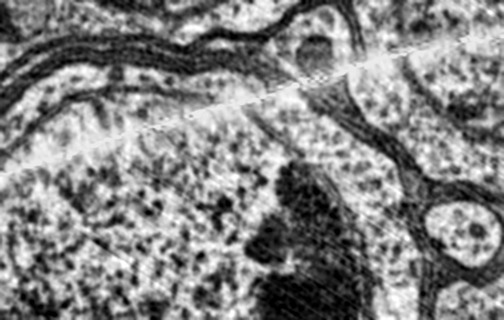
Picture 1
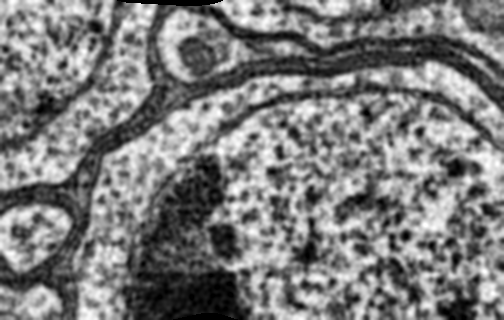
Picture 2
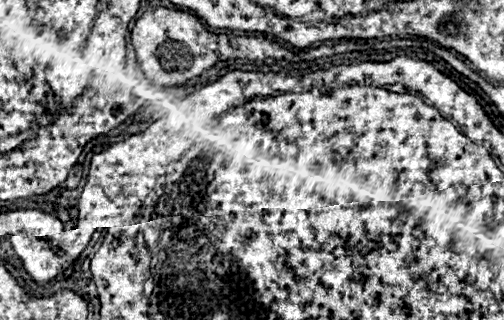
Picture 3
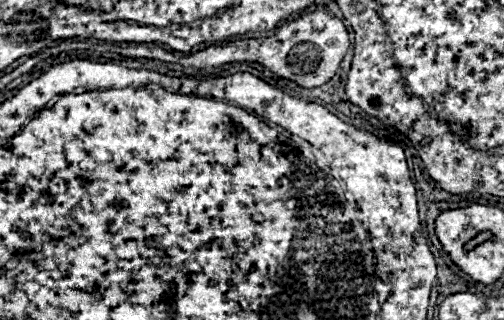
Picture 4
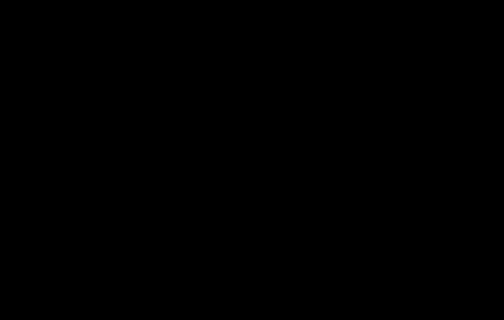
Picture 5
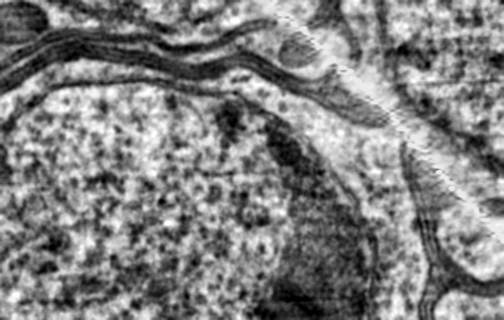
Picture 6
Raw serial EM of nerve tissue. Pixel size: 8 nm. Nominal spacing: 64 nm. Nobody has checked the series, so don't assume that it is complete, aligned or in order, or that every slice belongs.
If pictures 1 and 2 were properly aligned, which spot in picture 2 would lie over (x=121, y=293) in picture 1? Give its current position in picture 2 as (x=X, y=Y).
(x=376, y=292)

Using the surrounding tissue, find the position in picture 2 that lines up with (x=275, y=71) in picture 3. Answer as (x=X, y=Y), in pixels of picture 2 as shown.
(x=298, y=73)

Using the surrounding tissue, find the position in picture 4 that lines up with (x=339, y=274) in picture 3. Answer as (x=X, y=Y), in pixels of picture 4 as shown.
(x=187, y=272)

